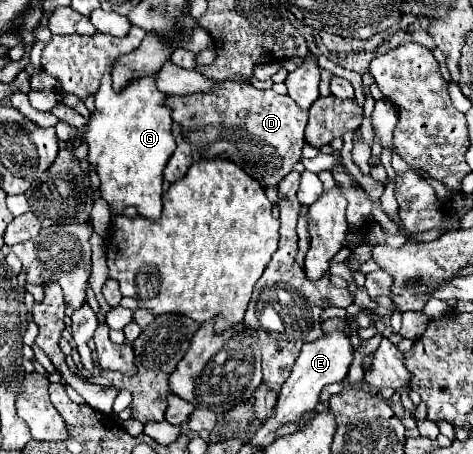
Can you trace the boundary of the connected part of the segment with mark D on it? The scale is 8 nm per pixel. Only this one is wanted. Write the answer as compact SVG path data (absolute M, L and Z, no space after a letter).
M220 82L218 90L210 94L170 96L168 104L174 120L172 134L178 144L164 174L170 184L182 180L196 160L224 156L242 164L252 178L268 188L278 186L302 158L308 112L300 110L290 96L280 96L274 90L256 90L248 82Z

